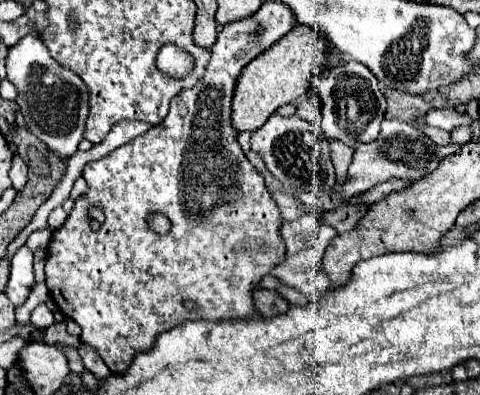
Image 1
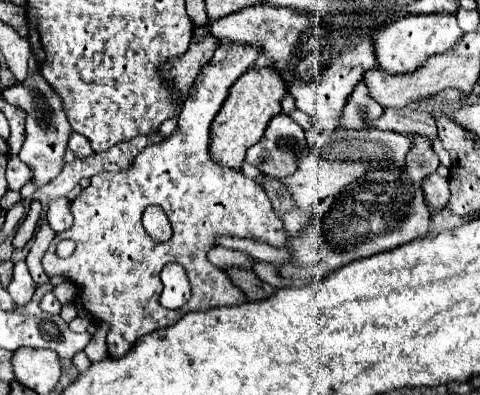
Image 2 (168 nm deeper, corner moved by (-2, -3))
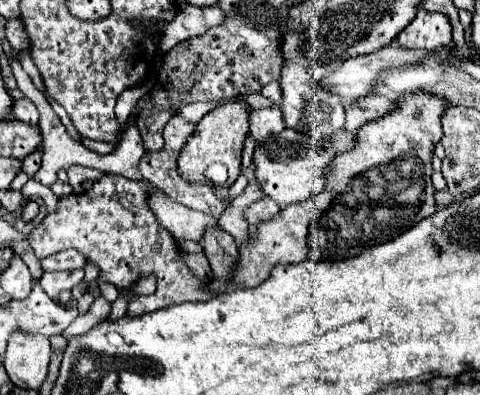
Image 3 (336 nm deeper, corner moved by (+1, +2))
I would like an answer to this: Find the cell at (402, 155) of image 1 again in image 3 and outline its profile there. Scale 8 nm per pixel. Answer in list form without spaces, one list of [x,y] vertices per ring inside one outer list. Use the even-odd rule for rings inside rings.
[[[284,129],[280,135],[268,139],[268,143],[262,143],[254,149],[254,169],[260,187],[268,197],[272,197],[280,207],[300,203],[310,199],[314,193],[324,191],[326,177],[330,173],[332,161],[340,153],[352,151],[356,145],[356,133],[350,133],[346,129],[334,131],[330,137],[312,139],[304,133]]]

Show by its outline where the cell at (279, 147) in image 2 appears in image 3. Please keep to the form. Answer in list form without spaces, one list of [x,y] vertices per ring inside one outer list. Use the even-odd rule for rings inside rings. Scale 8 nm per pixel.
[[[278,107],[250,111],[250,135],[256,145],[260,143],[260,139],[268,139],[272,135],[278,135],[284,129],[286,129],[284,117]]]

